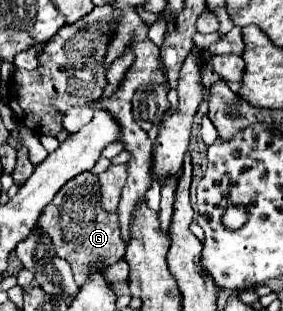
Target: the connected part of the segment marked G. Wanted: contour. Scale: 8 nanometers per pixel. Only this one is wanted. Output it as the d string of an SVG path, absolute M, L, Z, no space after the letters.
M90 172L72 178L72 182L60 188L60 194L56 194L56 198L52 198L52 202L44 208L40 224L42 230L50 234L56 254L70 262L78 284L84 284L84 280L88 278L90 262L102 262L102 266L112 266L124 256L126 244L120 236L118 214L108 214L100 210L98 182L96 176Z

